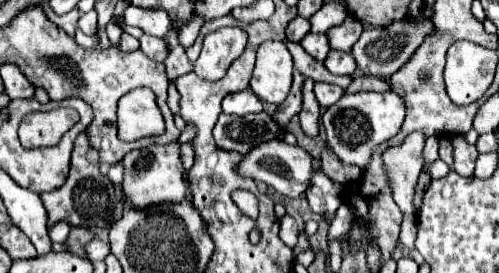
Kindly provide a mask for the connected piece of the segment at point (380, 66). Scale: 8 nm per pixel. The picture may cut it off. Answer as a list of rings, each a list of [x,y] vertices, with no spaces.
[[[399,20],[399,22],[393,22],[389,28],[367,28],[367,30],[363,30],[361,38],[353,44],[351,54],[353,54],[357,66],[363,74],[389,78],[393,72],[397,72],[413,56],[413,52],[421,44],[421,38],[431,34],[431,30],[433,30],[431,20],[421,22],[419,26],[415,26],[413,22],[407,22],[407,20]]]

